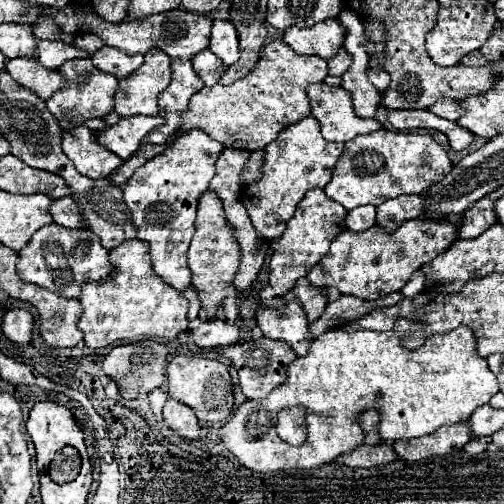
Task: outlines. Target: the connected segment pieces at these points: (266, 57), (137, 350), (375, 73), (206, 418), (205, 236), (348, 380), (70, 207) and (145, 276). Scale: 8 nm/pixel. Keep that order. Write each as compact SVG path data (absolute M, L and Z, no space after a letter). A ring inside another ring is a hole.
M271 41L265 49L253 71L243 77L241 81L233 85L213 85L203 87L191 101L187 111L181 115L181 129L169 137L165 145L143 145L139 147L125 163L123 167L115 169L107 181L111 181L117 187L123 187L129 177L133 177L135 169L145 165L155 155L163 153L175 137L189 133L191 129L201 129L215 141L219 141L223 147L233 149L247 149L247 151L259 151L265 149L273 139L277 139L279 131L289 125L291 121L297 121L311 113L309 107L309 95L307 87L313 83L323 83L327 77L327 61L317 55L297 55L289 45L283 41Z
M143 339L143 341L129 343L129 345L117 345L103 359L103 373L109 375L119 385L121 395L129 399L129 391L137 395L151 393L153 389L165 383L165 365L169 363L167 357L169 357L169 347L155 339Z
M371 67L369 71L367 71L367 77L369 77L369 81L375 85L375 89L379 91L379 93L385 93L387 91L387 87L389 87L389 73L385 73L385 71L381 71L379 67Z
M177 355L167 365L167 387L169 395L189 405L203 423L225 423L233 411L233 401L227 401L233 391L233 381L227 365L223 365L221 361Z
M207 191L199 199L197 207L197 219L195 219L195 235L191 239L191 247L187 251L189 259L189 269L193 273L193 285L201 291L201 305L209 313L209 319L215 317L217 307L223 303L225 297L243 297L245 293L239 293L231 287L231 279L237 273L239 265L239 245L233 239L231 227L225 221L223 215L223 205L219 197L213 191Z
M397 319L395 329L387 333L377 331L345 331L345 329L333 329L325 331L321 337L313 339L309 345L309 353L305 357L297 357L289 363L287 379L283 385L271 391L267 399L253 399L245 401L237 413L221 427L221 441L223 445L249 469L269 473L277 469L313 469L321 467L325 463L335 461L337 457L351 453L355 447L359 447L365 439L365 431L359 425L359 417L367 409L377 409L381 421L377 425L377 433L381 441L409 441L413 437L423 437L433 431L437 431L443 425L457 423L465 417L471 417L471 413L479 407L489 403L489 399L499 391L497 379L493 377L493 371L487 365L487 359L483 359L477 353L477 343L473 337L473 331L467 325L459 325L453 331L447 333L435 333L419 349L405 349L401 345L401 335L409 335L417 331L419 323L409 319ZM291 407L305 407L305 425L307 425L307 439L293 447L281 437L277 437L275 425L277 415L281 409Z
M69 195L55 199L49 211L51 211L55 223L59 223L63 227L69 227L69 229L85 227L85 221L81 221L81 207Z
M139 239L123 241L119 247L111 249L111 263L115 269L109 277L85 283L79 297L83 317L77 325L85 335L85 345L107 347L115 341L135 341L139 337L175 339L187 329L187 299L157 277L151 267L149 245Z

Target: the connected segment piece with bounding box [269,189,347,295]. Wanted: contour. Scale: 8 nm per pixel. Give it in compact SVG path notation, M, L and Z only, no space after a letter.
M313 189L309 191L295 215L287 221L287 229L283 231L283 235L277 239L277 245L275 245L275 251L271 255L271 265L269 265L269 283L275 291L275 295L283 295L287 293L289 289L293 289L295 281L305 277L307 271L317 265L317 261L329 251L329 245L331 241L341 233L345 231L345 217L347 217L347 211L343 205L339 205L337 201L329 199L323 189Z

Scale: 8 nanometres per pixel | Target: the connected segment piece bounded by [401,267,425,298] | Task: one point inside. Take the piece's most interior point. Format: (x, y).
(415, 285)

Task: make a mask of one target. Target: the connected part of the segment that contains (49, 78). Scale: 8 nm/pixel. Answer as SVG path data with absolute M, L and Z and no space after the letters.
M27 57L9 59L5 69L19 85L31 89L41 99L51 97L63 85L63 81L61 81L63 77L55 69L43 69L41 63L35 59L27 59Z

